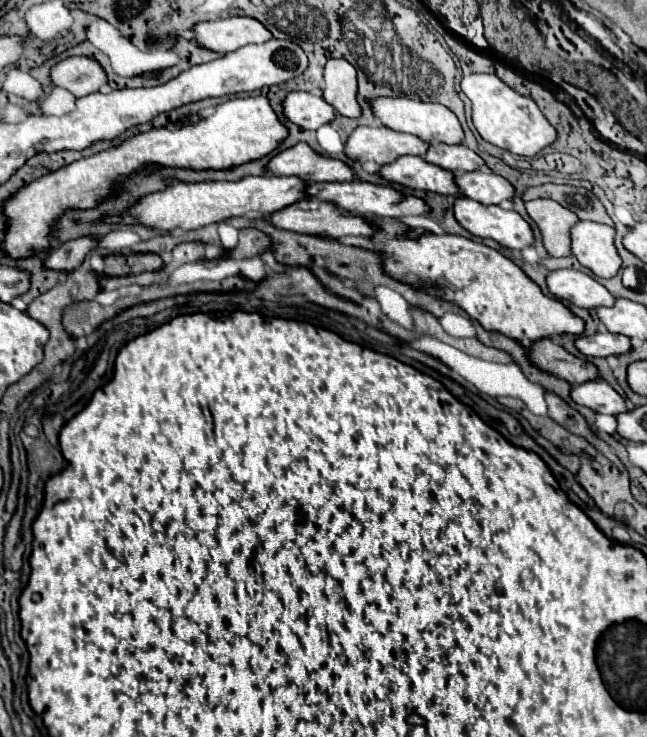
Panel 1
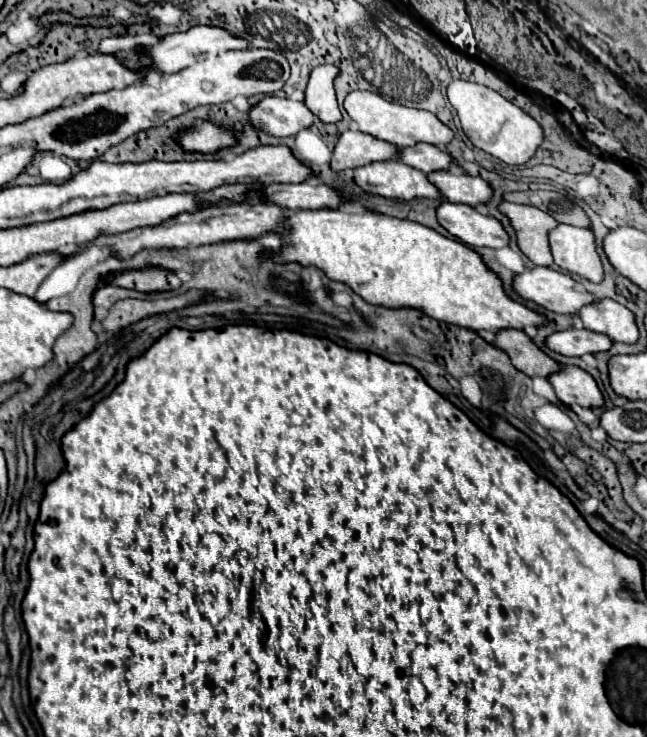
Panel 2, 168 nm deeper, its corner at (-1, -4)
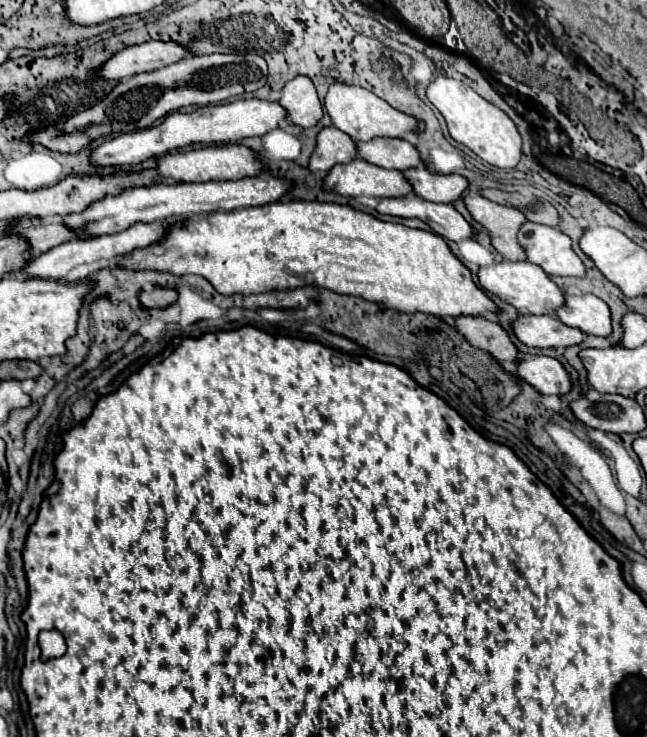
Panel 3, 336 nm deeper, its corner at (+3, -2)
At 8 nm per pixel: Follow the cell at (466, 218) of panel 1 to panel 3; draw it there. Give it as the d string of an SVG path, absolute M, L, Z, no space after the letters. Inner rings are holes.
M415 194L412 195L413 197L382 198L376 210L380 214L420 218L444 240L462 242L474 236L476 230L466 222L466 218L452 204L436 204Z

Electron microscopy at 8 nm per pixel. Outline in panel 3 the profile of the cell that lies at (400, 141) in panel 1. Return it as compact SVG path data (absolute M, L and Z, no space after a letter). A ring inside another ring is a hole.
M330 126L322 128L318 134L316 150L310 158L308 168L312 172L328 172L336 164L346 164L358 158L356 142L342 130Z

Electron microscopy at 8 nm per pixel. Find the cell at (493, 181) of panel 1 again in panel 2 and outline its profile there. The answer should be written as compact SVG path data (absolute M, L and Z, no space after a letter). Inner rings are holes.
M456 164L446 170L430 172L426 178L438 188L446 202L476 206L488 202L492 196L492 188L486 180L470 174L460 174L460 167Z

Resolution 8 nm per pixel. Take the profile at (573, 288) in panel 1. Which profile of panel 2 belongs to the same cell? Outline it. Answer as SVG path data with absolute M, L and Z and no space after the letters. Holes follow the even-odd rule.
M534 266L516 274L512 290L524 300L556 314L576 314L582 306L594 302L592 294L574 290L574 280L570 276L544 266Z

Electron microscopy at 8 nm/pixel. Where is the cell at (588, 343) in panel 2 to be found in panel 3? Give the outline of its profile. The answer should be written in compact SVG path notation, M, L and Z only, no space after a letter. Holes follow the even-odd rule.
M520 316L514 320L514 332L520 342L536 348L568 348L580 344L586 334L582 330L564 326L552 316Z

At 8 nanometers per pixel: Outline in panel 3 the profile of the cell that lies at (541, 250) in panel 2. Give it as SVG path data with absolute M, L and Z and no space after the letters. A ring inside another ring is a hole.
M484 196L464 198L470 214L490 232L494 248L506 260L526 260L526 250L518 242L518 230L526 222L522 210L496 204Z

